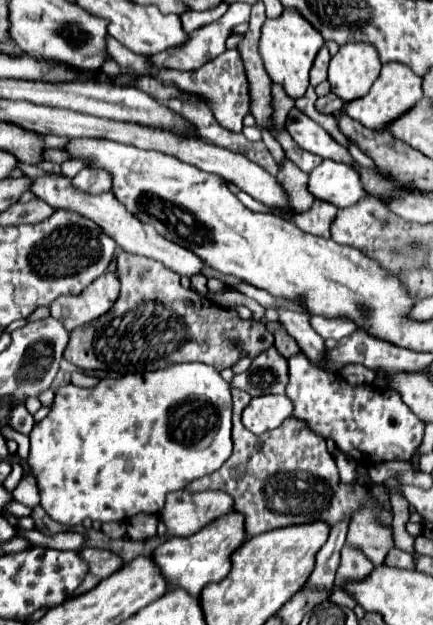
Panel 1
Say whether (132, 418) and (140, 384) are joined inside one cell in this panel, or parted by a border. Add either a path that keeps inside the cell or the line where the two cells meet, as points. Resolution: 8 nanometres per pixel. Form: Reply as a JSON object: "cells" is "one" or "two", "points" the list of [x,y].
{"cells":"one","points":[[134,413]]}

